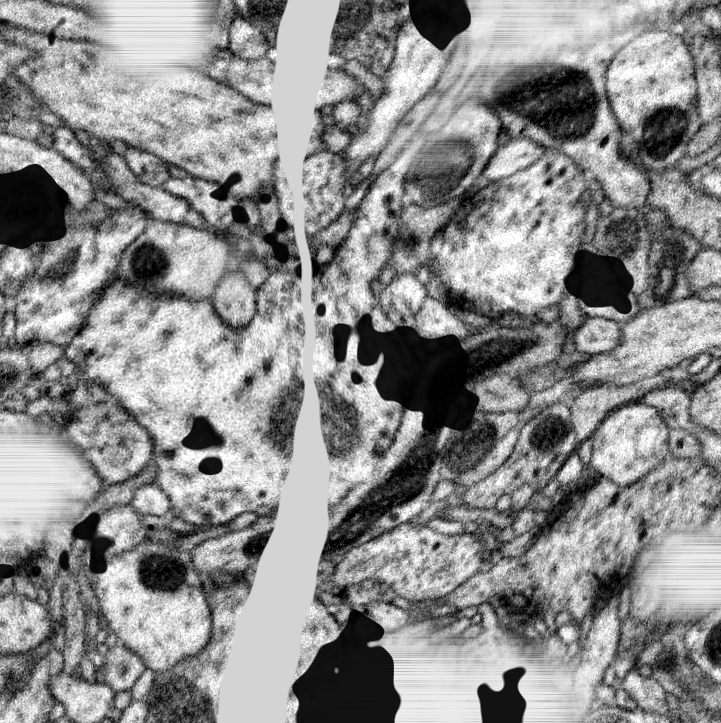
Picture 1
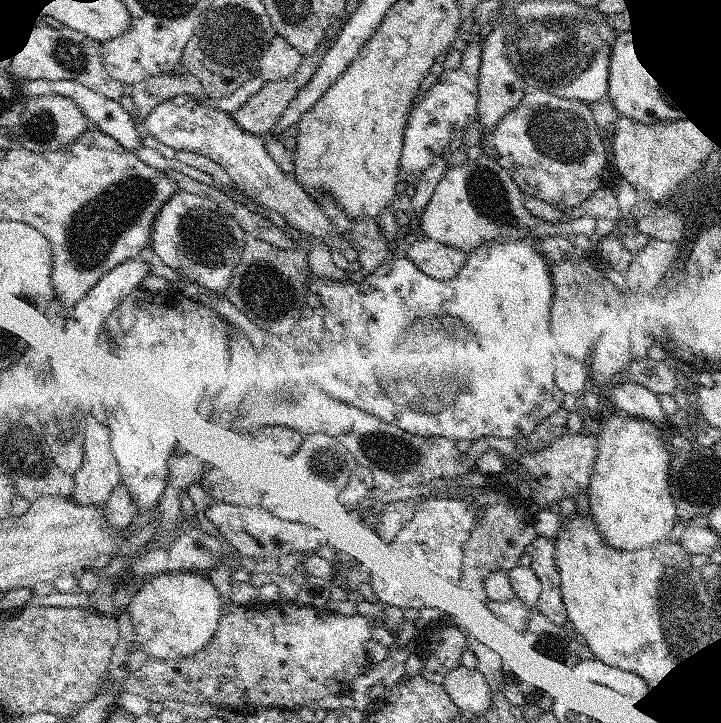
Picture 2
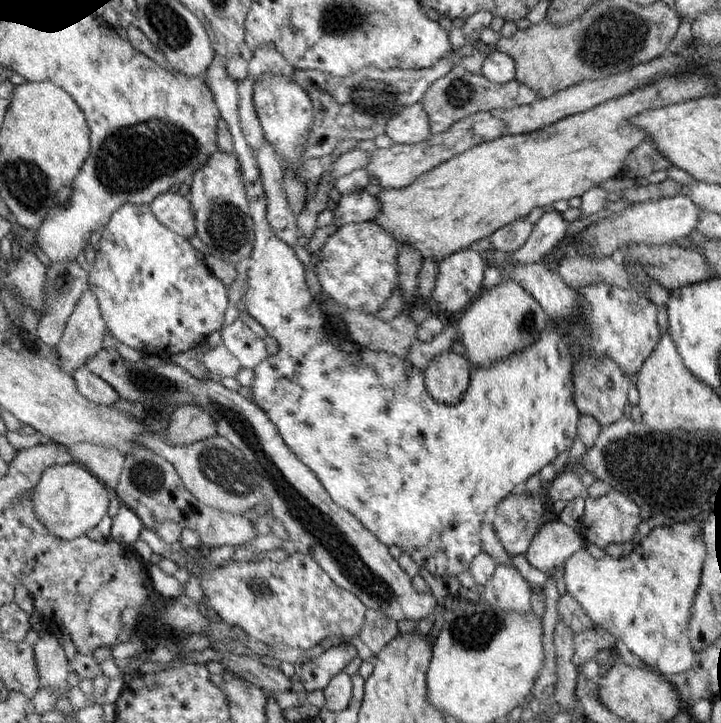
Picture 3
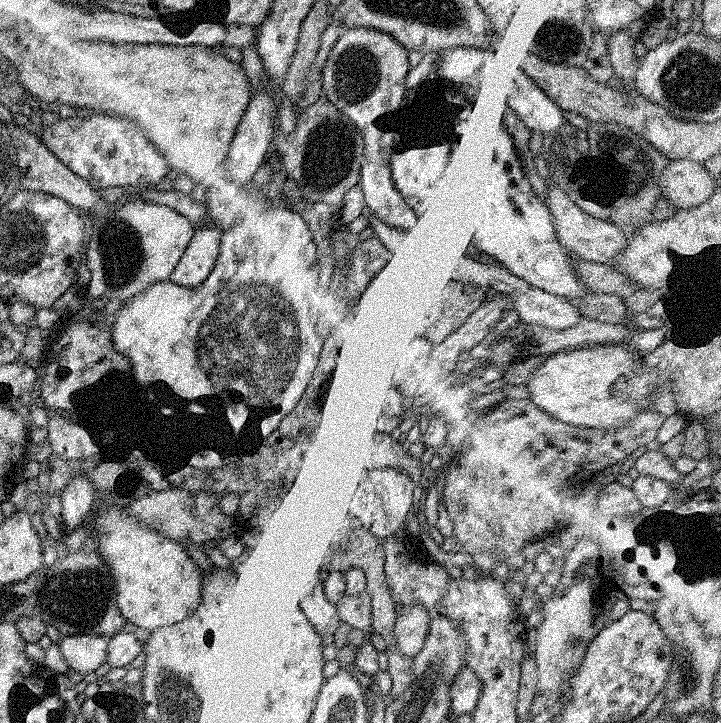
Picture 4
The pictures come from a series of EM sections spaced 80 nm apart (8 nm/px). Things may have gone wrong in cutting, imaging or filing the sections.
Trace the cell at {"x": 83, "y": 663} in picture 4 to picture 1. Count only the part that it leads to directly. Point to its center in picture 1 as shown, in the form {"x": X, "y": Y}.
{"x": 89, "y": 703}

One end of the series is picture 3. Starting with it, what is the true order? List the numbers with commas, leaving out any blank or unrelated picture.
3, 1, 2, 4

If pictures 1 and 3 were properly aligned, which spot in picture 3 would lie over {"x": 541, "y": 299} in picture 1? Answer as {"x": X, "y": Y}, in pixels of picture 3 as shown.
{"x": 127, "y": 343}

